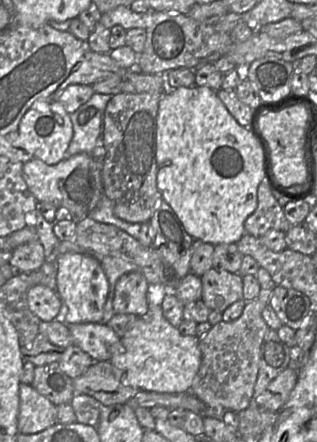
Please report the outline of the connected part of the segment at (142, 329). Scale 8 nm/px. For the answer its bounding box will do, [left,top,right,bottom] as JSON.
[109,303,201,393]

